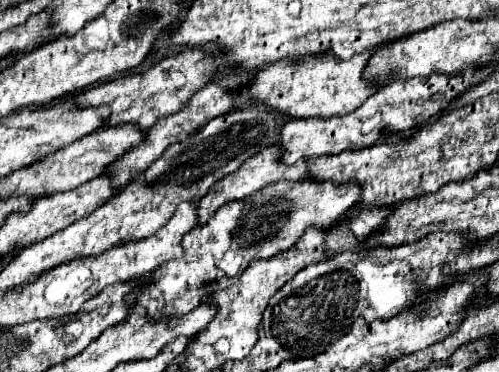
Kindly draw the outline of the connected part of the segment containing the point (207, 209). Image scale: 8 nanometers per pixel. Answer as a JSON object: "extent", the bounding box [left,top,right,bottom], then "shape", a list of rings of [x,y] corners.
{"extent":[197,146,305,226],"shape":[[[269,146],[261,152],[257,152],[253,158],[247,158],[239,170],[235,170],[233,174],[227,174],[225,178],[217,180],[211,190],[199,198],[197,202],[197,226],[203,226],[211,214],[215,214],[217,208],[221,208],[225,202],[231,202],[231,200],[241,200],[241,198],[247,198],[251,196],[253,192],[261,190],[263,186],[269,186],[269,184],[275,184],[275,182],[281,182],[281,180],[301,180],[305,178],[305,160],[303,162],[297,162],[293,166],[281,166],[277,162],[277,146]]]}

